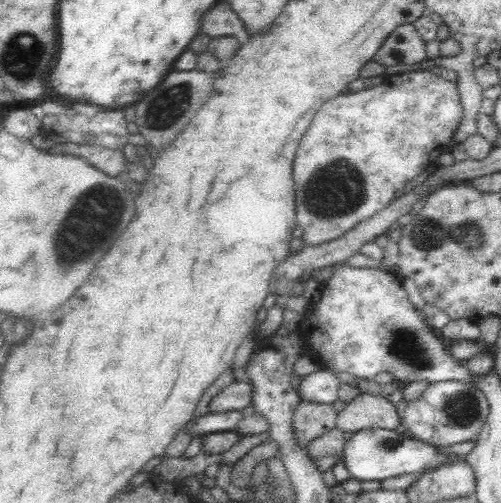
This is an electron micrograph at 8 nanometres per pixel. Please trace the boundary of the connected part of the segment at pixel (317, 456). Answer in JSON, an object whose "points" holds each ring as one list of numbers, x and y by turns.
{"points":[[333,427,331,431,319,435,306,445,305,450,309,452,309,458,320,472,332,469,342,459,346,441,343,433,338,427]]}

